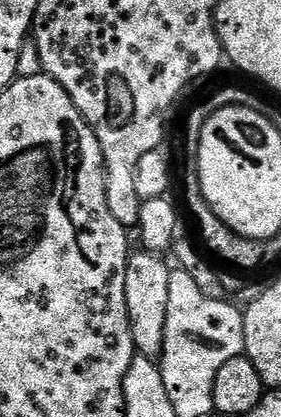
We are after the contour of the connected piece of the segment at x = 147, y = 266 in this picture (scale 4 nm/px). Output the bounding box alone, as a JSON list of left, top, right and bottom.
[124,248,171,359]

